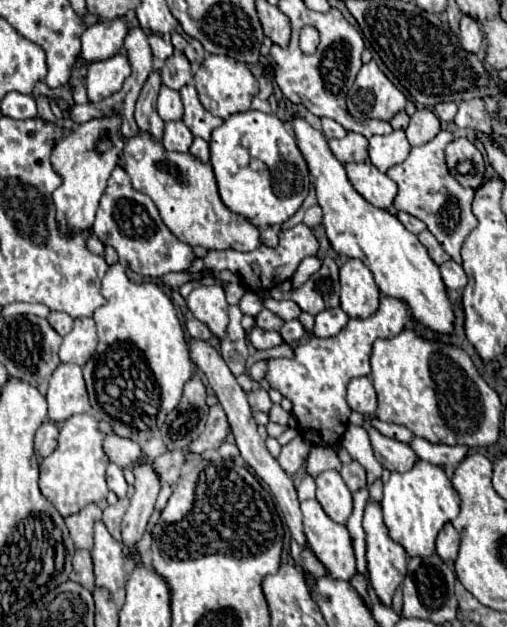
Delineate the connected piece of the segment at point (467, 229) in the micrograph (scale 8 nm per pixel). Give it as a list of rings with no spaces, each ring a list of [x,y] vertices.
[[[442,130],[436,138],[422,146],[414,146],[410,156],[392,168],[386,170],[386,176],[392,178],[398,184],[398,194],[394,200],[396,210],[404,210],[422,222],[426,222],[428,230],[436,236],[440,246],[456,260],[462,264],[460,258],[460,248],[464,244],[464,238],[476,228],[476,216],[472,214],[472,200],[474,200],[474,188],[464,188],[452,174],[448,172],[446,158],[444,158],[444,148],[454,140],[452,132]]]

